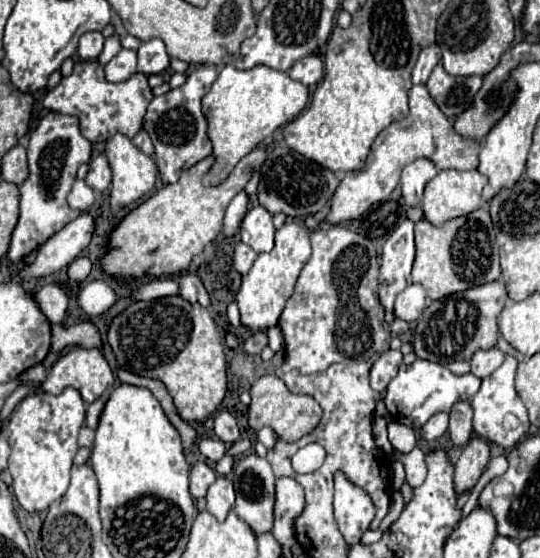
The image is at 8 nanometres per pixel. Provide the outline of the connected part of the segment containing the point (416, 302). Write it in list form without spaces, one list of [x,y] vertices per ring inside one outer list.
[[[410,283],[398,297],[394,305],[394,315],[404,321],[416,321],[426,307],[426,291],[420,285]]]

